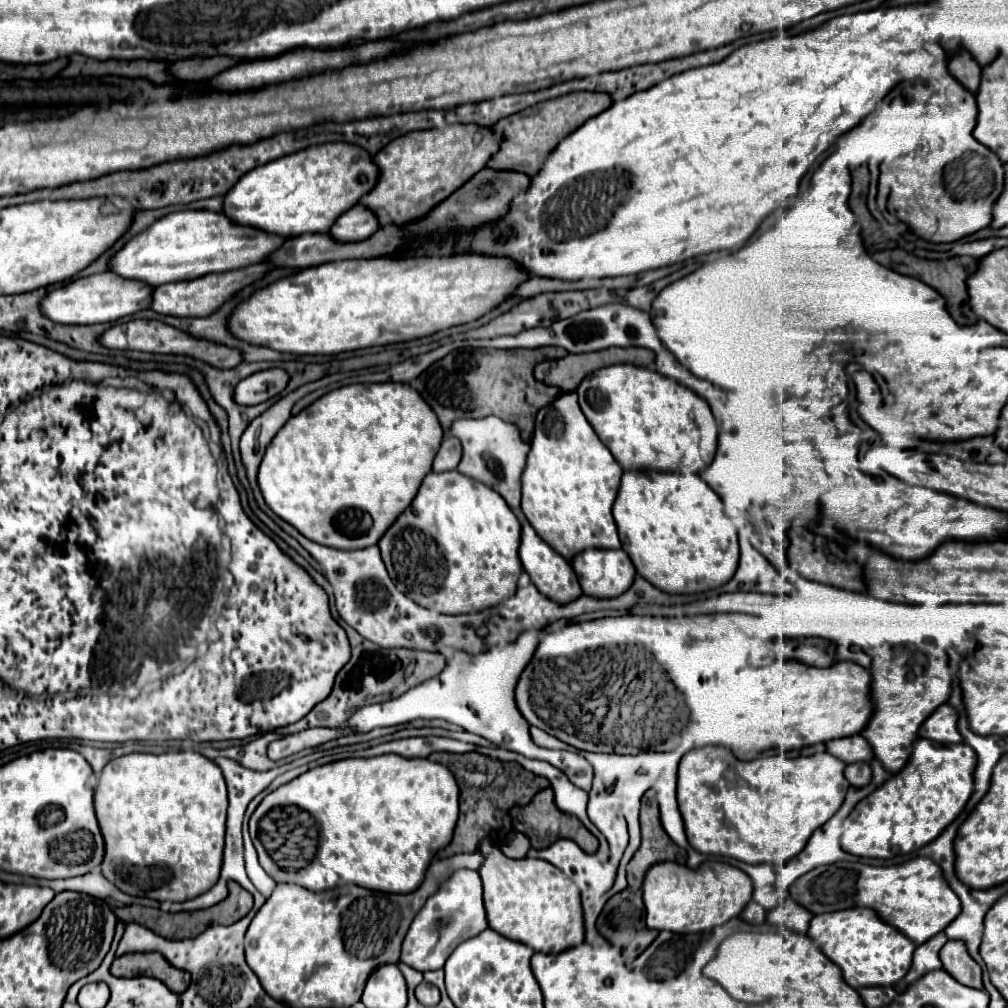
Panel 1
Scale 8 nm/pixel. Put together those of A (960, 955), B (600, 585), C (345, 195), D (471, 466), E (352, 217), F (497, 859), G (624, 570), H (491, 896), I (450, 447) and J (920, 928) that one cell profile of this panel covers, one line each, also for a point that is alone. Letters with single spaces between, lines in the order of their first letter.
A
B G
C
D
E
F H
I
J

